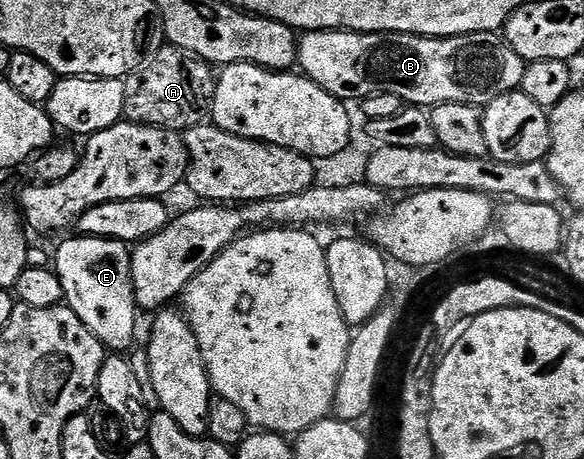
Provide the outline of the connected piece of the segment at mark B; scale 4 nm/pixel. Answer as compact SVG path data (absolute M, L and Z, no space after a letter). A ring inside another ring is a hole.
M306 31L297 45L297 63L306 79L342 101L360 101L379 93L395 93L395 97L414 107L432 109L440 103L466 103L481 109L495 101L495 97L503 97L520 88L526 60L521 59L509 42L495 31L444 37L404 35L398 31Z

